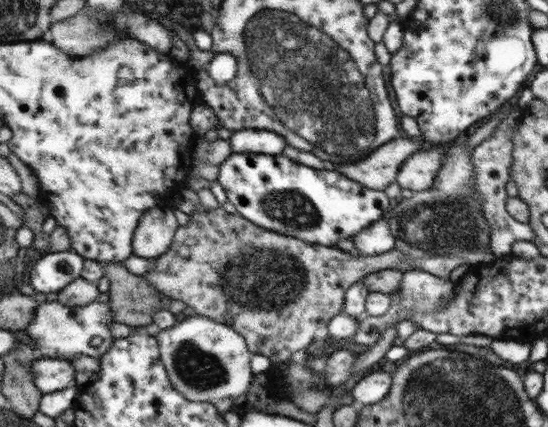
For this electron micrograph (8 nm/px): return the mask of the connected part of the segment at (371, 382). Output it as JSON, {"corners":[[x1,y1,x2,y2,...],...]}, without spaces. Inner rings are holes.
{"corners":[[371,371,369,374,365,374,355,382,351,389,354,403,359,406,380,403,388,395,392,383,393,379,390,379,388,373]]}

